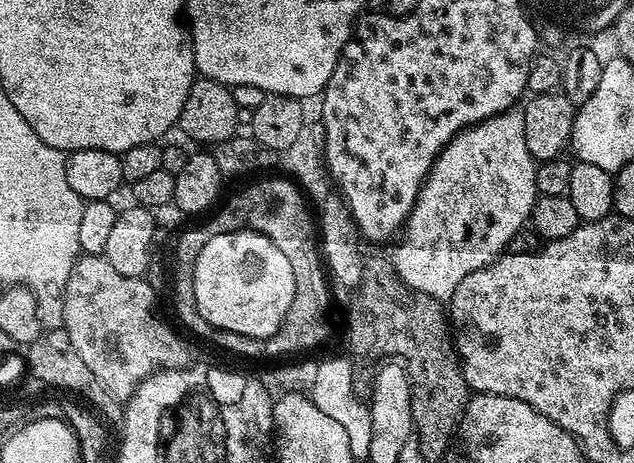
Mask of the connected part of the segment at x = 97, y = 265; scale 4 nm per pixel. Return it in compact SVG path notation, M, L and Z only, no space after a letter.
M87 254L77 259L75 268L67 280L65 296L61 299L63 328L79 352L83 364L91 368L97 384L103 386L111 399L127 400L145 378L162 368L184 368L190 365L189 350L181 346L181 338L157 315L153 303L153 290L145 278L123 276L111 268L111 264L100 254Z

